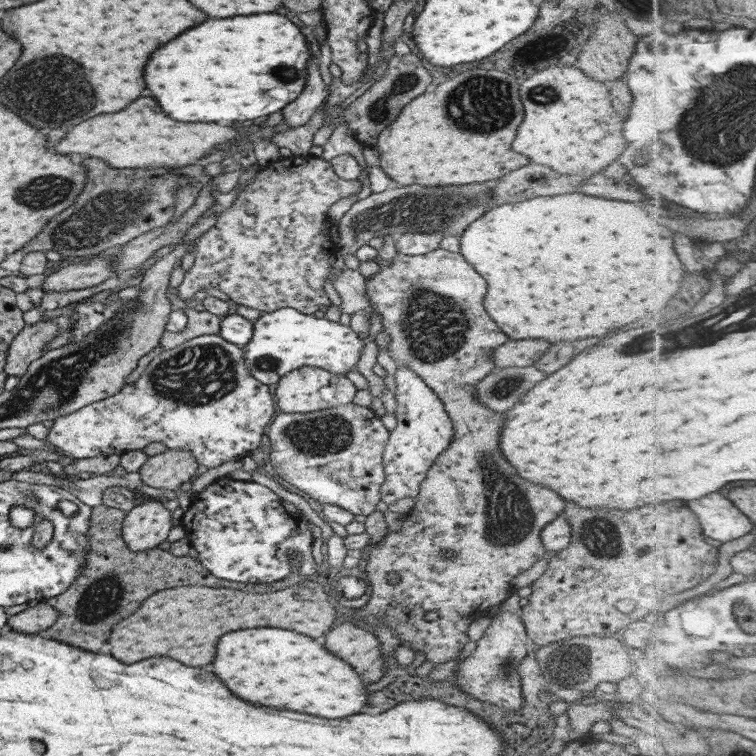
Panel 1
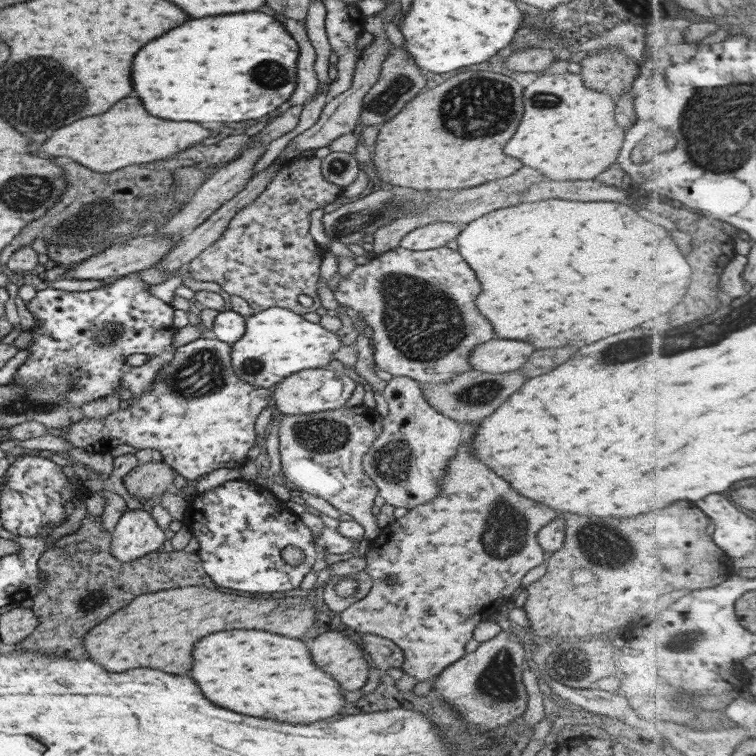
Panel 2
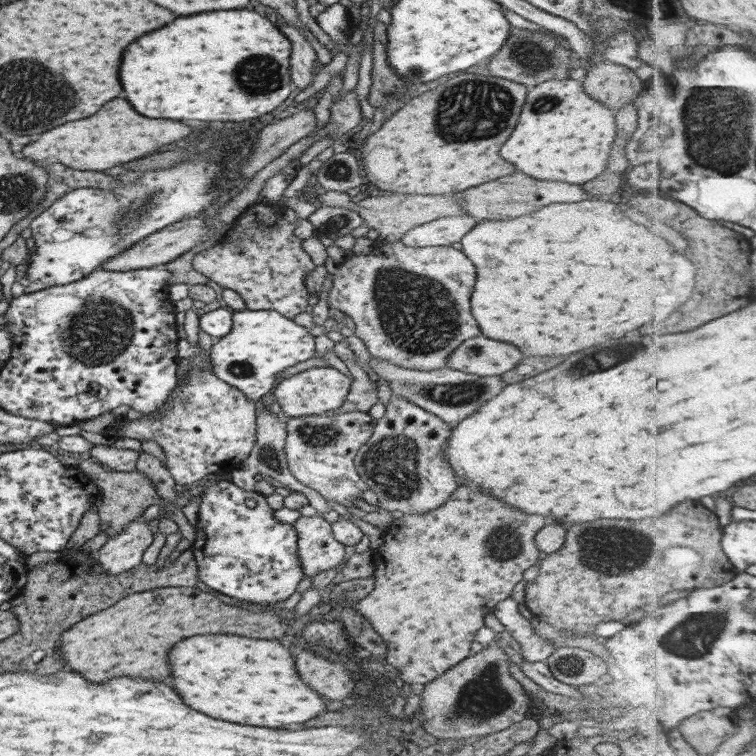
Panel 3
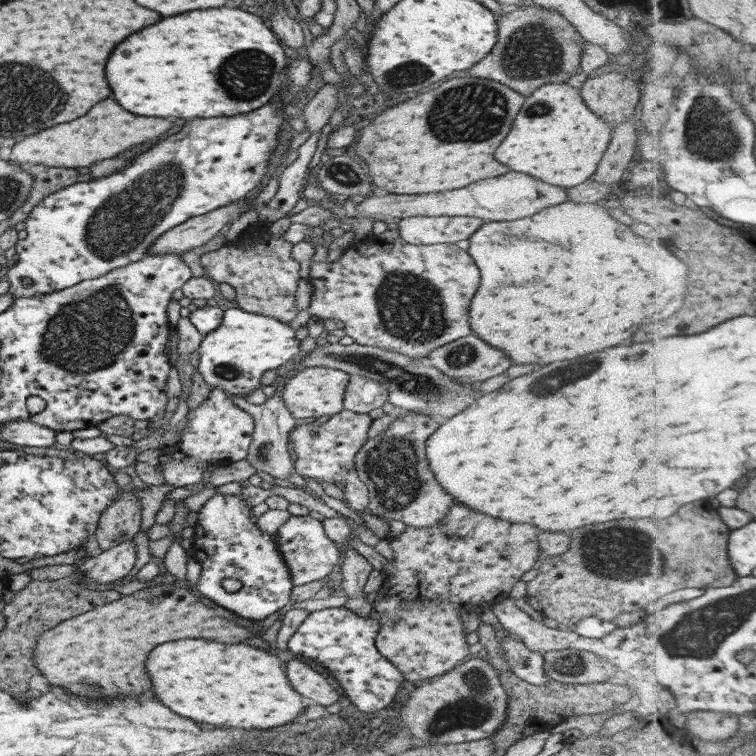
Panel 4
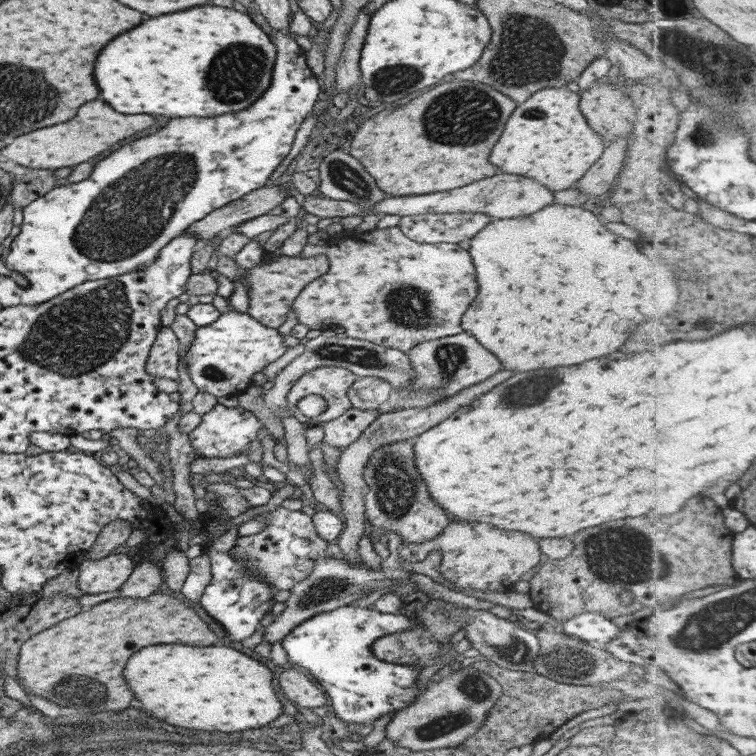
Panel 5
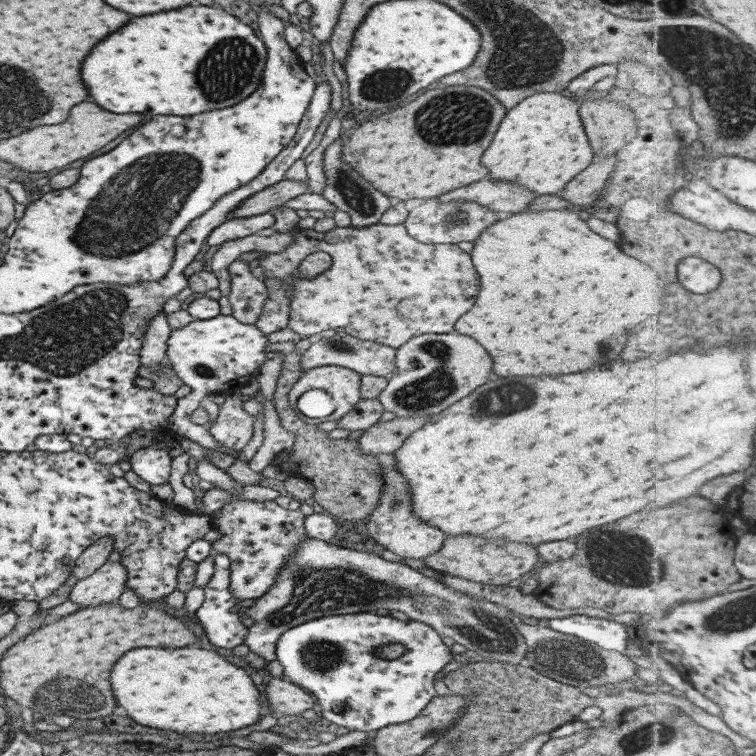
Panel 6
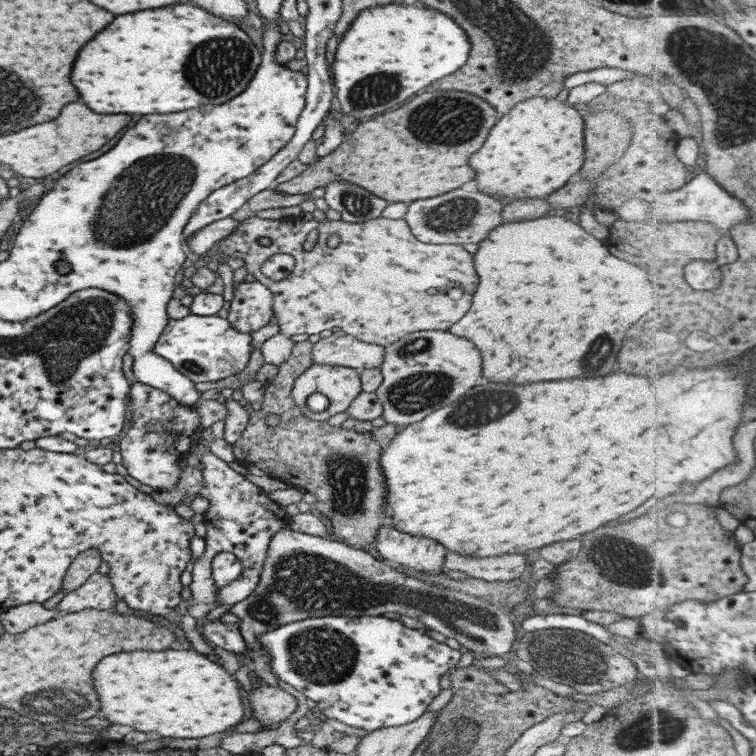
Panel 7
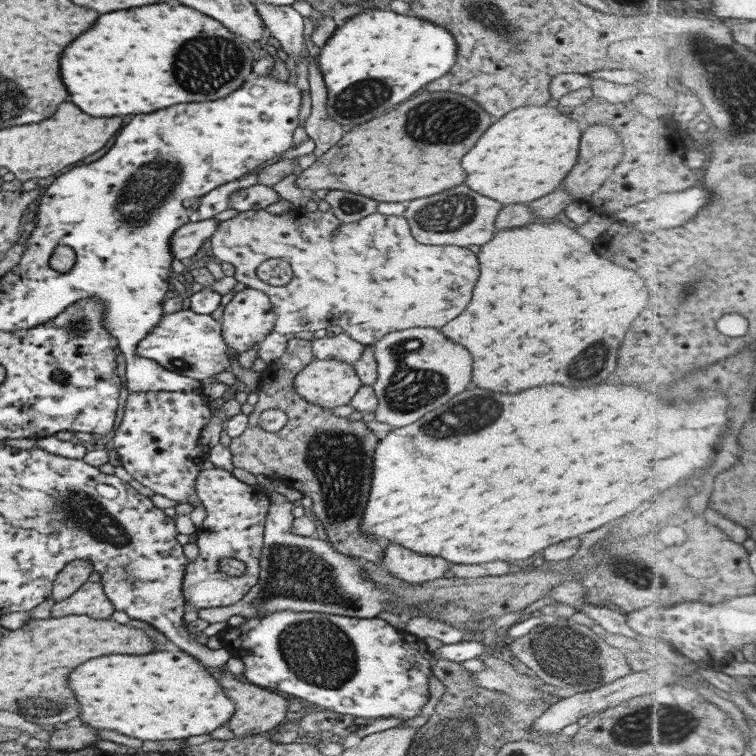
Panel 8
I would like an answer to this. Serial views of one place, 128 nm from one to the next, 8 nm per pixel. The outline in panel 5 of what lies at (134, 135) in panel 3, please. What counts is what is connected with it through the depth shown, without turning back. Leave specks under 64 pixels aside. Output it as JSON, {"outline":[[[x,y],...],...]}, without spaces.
{"outline":[[[94,100],[94,102],[84,104],[70,122],[21,134],[12,140],[12,144],[8,144],[2,150],[2,154],[8,160],[14,160],[25,167],[56,170],[56,168],[66,168],[66,166],[76,166],[80,162],[88,162],[100,156],[102,152],[106,152],[116,142],[122,142],[134,134],[146,132],[154,124],[156,124],[156,118],[148,114],[120,114],[112,110],[112,106],[108,106],[106,102]]]}

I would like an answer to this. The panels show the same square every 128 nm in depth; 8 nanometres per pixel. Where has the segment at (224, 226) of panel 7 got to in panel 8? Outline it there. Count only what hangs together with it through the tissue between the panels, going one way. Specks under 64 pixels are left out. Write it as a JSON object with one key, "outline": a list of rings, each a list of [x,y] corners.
{"outline":[[[216,219],[200,220],[188,222],[180,226],[171,238],[171,251],[178,259],[192,258],[197,254],[202,245],[218,228],[220,221]]]}

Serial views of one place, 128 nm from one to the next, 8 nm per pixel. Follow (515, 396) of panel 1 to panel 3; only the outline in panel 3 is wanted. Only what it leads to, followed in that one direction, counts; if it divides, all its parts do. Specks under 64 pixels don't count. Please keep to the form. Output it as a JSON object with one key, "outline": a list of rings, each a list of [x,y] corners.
{"outline":[[[371,358],[368,366],[377,373],[379,379],[388,381],[392,389],[392,395],[408,399],[408,401],[451,425],[459,423],[468,414],[476,412],[480,406],[484,406],[484,402],[501,394],[501,391],[508,385],[502,381],[500,375],[491,377],[478,376],[448,367],[424,372],[424,370],[400,368],[396,364],[390,364],[390,362],[384,360],[376,360],[376,358]]]}

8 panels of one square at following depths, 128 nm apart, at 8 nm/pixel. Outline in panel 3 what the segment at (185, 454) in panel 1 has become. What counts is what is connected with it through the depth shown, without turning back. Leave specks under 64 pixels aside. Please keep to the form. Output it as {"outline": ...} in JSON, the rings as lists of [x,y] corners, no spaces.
{"outline":[[[85,455],[80,457],[78,468],[84,474],[87,474],[103,493],[98,513],[101,516],[100,530],[107,535],[107,538],[120,533],[128,523],[142,518],[141,516],[144,514],[145,509],[151,504],[155,504],[159,499],[152,481],[138,470],[132,472],[112,471],[109,468],[104,468],[99,462]]]}

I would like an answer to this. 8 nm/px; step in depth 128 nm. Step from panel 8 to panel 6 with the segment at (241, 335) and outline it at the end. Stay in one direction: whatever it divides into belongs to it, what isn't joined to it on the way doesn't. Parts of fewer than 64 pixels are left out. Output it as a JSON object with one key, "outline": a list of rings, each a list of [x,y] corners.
{"outline":[[[236,258],[230,265],[231,289],[228,298],[232,306],[231,315],[236,320],[244,324],[256,324],[260,311],[264,310],[268,288],[258,272],[250,271],[248,264]]]}

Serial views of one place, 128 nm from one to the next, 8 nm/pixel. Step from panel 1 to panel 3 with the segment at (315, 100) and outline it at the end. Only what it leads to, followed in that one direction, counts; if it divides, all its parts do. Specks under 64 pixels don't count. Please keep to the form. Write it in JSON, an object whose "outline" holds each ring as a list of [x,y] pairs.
{"outline":[[[280,22],[278,29],[290,39],[292,52],[290,52],[290,76],[294,84],[304,90],[314,82],[314,68],[317,63],[316,52],[310,42],[298,31],[296,27],[284,25]]]}

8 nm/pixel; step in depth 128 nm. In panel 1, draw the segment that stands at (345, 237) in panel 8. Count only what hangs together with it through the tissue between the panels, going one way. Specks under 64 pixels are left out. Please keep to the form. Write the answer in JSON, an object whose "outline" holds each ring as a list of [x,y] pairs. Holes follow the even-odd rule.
{"outline":[[[440,248],[422,255],[404,255],[398,253],[391,262],[392,264],[390,264],[390,266],[380,266],[379,272],[366,280],[366,295],[370,297],[370,308],[378,311],[381,322],[383,323],[382,331],[386,331],[386,333],[388,333],[388,339],[390,339],[390,342],[388,342],[390,343],[388,352],[390,356],[394,358],[396,364],[408,365],[414,373],[424,379],[424,383],[426,383],[443,402],[444,408],[454,424],[454,437],[452,437],[452,441],[450,441],[448,448],[444,450],[436,461],[434,461],[432,468],[428,469],[428,474],[420,485],[420,492],[416,495],[412,512],[404,516],[405,519],[401,526],[401,530],[388,532],[380,542],[372,546],[366,566],[366,574],[368,574],[374,592],[366,607],[356,609],[352,622],[362,622],[364,626],[372,626],[374,622],[378,622],[379,617],[383,617],[383,622],[386,622],[388,626],[392,626],[392,629],[396,630],[396,633],[400,635],[400,644],[412,648],[414,652],[423,650],[424,653],[426,653],[425,662],[429,661],[435,663],[436,666],[442,665],[448,661],[454,661],[455,658],[460,657],[462,648],[464,648],[469,641],[467,633],[470,624],[479,617],[486,617],[486,613],[492,609],[492,607],[506,601],[511,591],[513,591],[510,580],[518,576],[518,574],[522,574],[524,570],[530,569],[538,560],[542,559],[545,546],[542,544],[540,531],[549,522],[562,516],[566,502],[564,502],[564,498],[560,498],[560,494],[556,494],[554,490],[544,488],[544,486],[538,486],[538,484],[534,484],[534,482],[528,482],[528,480],[524,480],[524,478],[520,478],[520,476],[516,474],[516,468],[514,468],[512,464],[508,464],[508,460],[504,458],[504,454],[502,454],[502,450],[500,450],[500,432],[502,432],[504,422],[506,422],[506,417],[504,417],[505,412],[492,411],[492,409],[484,407],[484,405],[476,399],[475,393],[477,392],[478,382],[483,380],[485,376],[488,376],[496,367],[496,363],[494,363],[494,359],[492,359],[494,350],[510,339],[498,328],[498,326],[496,326],[496,322],[486,314],[486,310],[484,310],[484,306],[482,306],[484,296],[486,296],[486,292],[488,292],[488,284],[484,282],[484,278],[466,262],[462,254],[448,252],[448,250],[442,250]],[[446,550],[451,550],[453,555],[449,558],[445,557],[444,552]],[[432,610],[438,613],[438,620],[427,622],[424,620],[424,615],[426,612]]]}

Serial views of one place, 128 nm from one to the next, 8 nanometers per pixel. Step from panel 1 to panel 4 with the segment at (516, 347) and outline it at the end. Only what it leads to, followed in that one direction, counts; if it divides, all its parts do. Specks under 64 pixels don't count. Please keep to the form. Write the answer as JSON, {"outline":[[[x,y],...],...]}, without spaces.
{"outline":[[[476,334],[464,336],[458,340],[454,340],[454,342],[448,342],[448,344],[440,346],[440,348],[436,348],[436,350],[432,350],[426,362],[442,371],[444,375],[454,377],[456,381],[468,381],[469,383],[482,382],[506,372],[512,366],[512,360],[502,350],[496,350],[496,348],[488,346]]]}

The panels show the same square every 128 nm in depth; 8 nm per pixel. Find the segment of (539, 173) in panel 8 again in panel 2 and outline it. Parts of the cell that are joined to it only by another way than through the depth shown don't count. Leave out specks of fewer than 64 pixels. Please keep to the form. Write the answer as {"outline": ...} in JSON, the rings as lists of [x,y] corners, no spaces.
{"outline":[[[567,71],[556,76],[542,74],[530,86],[524,88],[524,118],[512,140],[506,144],[504,152],[512,158],[522,160],[526,166],[540,170],[552,181],[590,180],[616,162],[622,148],[622,140],[624,140],[624,130],[614,122],[612,98],[608,94],[594,92],[584,85],[580,74]]]}

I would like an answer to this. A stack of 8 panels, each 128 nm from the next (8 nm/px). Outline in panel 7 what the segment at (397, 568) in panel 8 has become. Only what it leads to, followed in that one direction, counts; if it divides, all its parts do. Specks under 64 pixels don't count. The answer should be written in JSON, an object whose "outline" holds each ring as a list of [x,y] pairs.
{"outline":[[[389,516],[380,525],[374,537],[374,546],[384,561],[391,565],[404,564],[412,570],[426,573],[442,570],[447,553],[446,548],[432,538],[416,538],[396,529]]]}

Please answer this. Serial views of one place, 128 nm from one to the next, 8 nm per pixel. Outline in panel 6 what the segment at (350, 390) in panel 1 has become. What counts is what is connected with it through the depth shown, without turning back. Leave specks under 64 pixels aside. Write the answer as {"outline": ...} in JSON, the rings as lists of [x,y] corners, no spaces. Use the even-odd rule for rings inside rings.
{"outline":[[[319,366],[307,370],[294,383],[294,387],[289,393],[292,408],[297,416],[305,423],[315,426],[320,423],[332,420],[338,420],[345,414],[348,414],[354,405],[360,400],[361,374],[344,368],[341,366]],[[308,390],[324,390],[328,395],[332,396],[337,402],[336,410],[324,416],[324,418],[308,418],[304,416],[296,406],[296,402],[304,392]]]}

